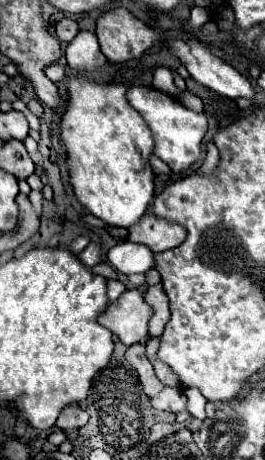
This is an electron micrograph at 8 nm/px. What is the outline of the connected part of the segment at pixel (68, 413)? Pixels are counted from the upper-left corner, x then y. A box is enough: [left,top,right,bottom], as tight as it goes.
[57,404,89,432]

